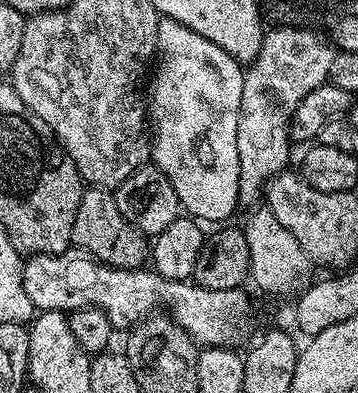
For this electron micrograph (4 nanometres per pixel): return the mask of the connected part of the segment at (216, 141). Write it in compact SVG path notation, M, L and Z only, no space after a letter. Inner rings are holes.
M158 19L155 71L151 76L151 124L157 127L157 133L151 136L151 160L175 186L182 209L201 222L228 221L225 219L239 208L237 121L244 77L245 68L227 50L179 22Z

